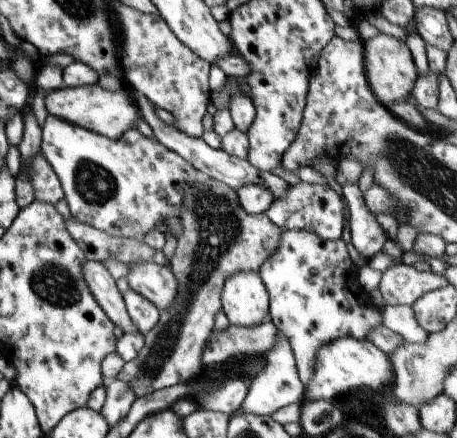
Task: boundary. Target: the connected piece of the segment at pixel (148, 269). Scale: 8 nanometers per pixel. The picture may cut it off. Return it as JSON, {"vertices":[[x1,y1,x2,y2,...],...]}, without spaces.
{"vertices":[[154,262,136,263,129,266,129,289,137,291,158,307,160,311,166,311,172,307,176,295,178,295,178,281,171,268]]}

